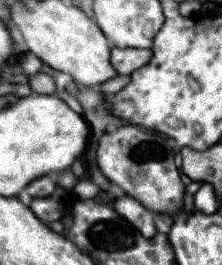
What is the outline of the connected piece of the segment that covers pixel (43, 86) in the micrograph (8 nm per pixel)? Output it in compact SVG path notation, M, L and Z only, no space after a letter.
M37 72L33 76L29 76L29 86L35 94L55 94L57 86L55 86L55 80L43 72Z

